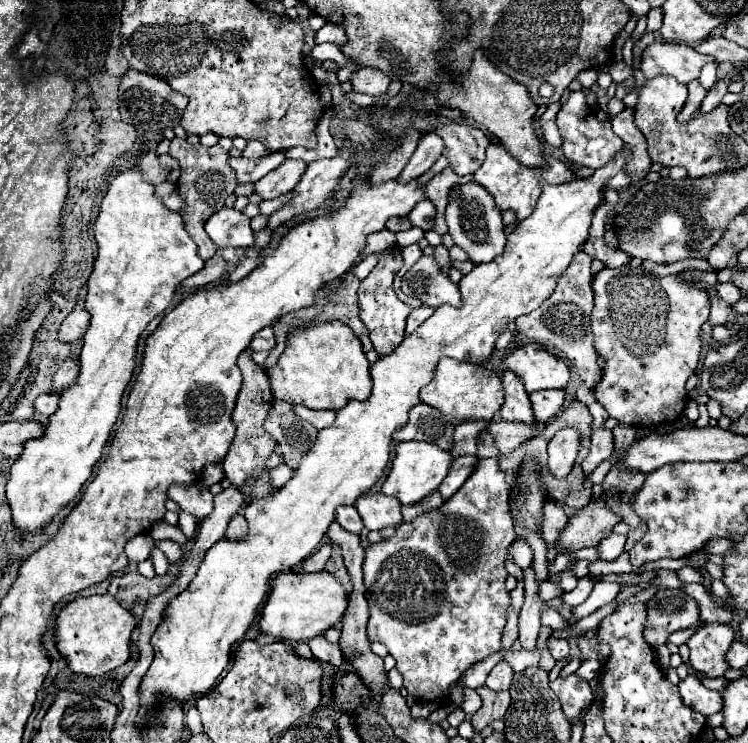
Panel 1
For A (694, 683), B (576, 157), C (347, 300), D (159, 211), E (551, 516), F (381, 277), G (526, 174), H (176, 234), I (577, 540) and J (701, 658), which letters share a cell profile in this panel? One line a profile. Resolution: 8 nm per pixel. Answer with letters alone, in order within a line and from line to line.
A
B
C
D H
E
F
G
I
J

